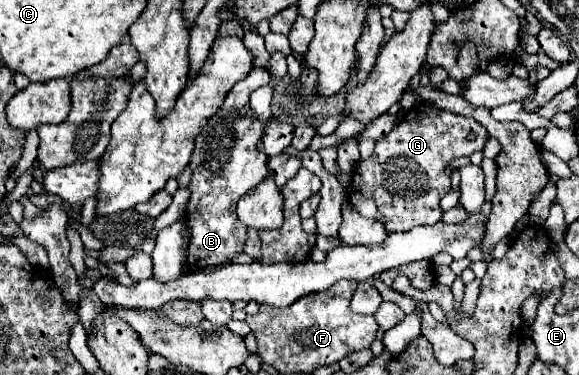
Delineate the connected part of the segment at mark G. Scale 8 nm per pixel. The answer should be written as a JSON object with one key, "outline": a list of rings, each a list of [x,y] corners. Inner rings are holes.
{"outline":[[[420,103],[411,108],[386,137],[382,137],[382,139],[376,141],[376,149],[374,149],[374,153],[372,153],[366,161],[360,161],[360,163],[358,163],[356,171],[352,173],[352,181],[350,181],[350,185],[348,185],[348,201],[350,201],[350,205],[352,205],[362,217],[374,217],[374,219],[382,221],[384,227],[386,227],[386,231],[408,231],[408,229],[412,229],[412,227],[416,227],[416,225],[432,225],[432,223],[438,223],[438,221],[442,219],[440,199],[450,191],[450,177],[446,177],[446,173],[444,173],[446,163],[448,163],[450,159],[464,157],[464,155],[470,155],[470,153],[474,153],[474,151],[482,151],[484,145],[486,145],[486,139],[488,139],[488,131],[486,131],[484,125],[480,125],[476,119],[464,117],[464,115],[456,115],[456,113],[438,109],[438,107],[433,107],[427,103]],[[468,133],[474,133],[474,135],[476,135],[476,141],[468,141],[468,139],[466,139]],[[384,199],[412,199],[412,201],[410,201],[410,203],[394,203],[394,201],[392,201],[392,203],[384,203]]]}

